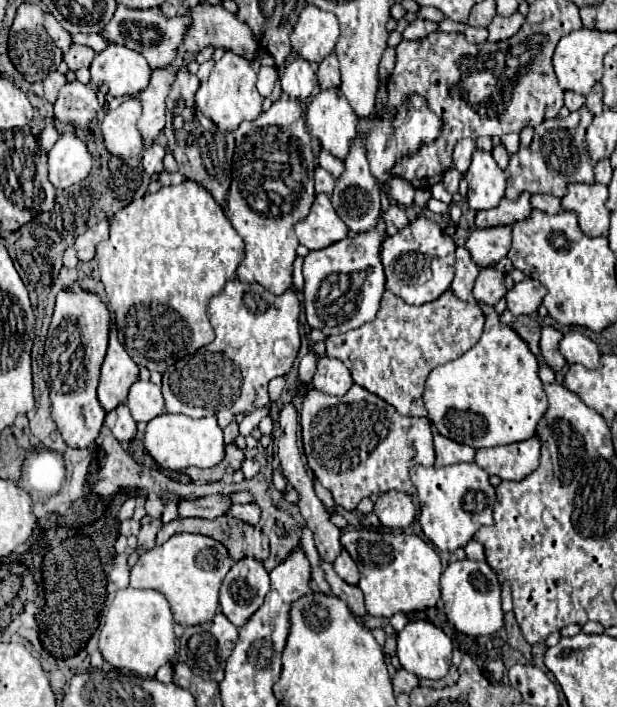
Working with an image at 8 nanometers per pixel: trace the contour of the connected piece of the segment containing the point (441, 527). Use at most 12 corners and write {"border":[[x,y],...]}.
{"border":[[476,462],[414,466],[422,532],[442,552],[494,524]]}

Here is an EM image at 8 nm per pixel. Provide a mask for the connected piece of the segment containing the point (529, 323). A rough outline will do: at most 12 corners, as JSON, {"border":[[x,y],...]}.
{"border":[[510,310],[500,322],[510,326],[530,346],[530,352],[542,360],[540,324],[532,316],[514,316]]}

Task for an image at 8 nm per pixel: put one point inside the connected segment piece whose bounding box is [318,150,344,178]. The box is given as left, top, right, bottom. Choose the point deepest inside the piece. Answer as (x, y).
(326, 160)

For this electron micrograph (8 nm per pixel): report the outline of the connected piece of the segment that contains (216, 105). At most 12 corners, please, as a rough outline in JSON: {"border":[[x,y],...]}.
{"border":[[226,52],[196,92],[220,130],[262,112],[250,62]]}

